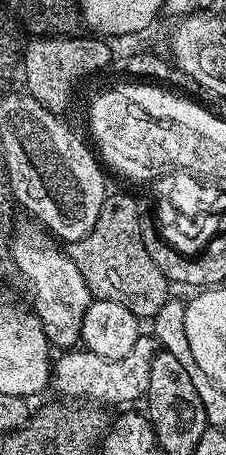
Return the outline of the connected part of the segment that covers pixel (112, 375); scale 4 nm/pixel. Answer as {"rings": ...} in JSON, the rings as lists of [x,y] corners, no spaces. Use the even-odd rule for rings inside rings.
{"rings":[[[140,333],[139,339],[128,348],[124,357],[105,359],[86,348],[71,348],[54,359],[50,385],[60,399],[78,400],[83,404],[98,404],[104,408],[123,406],[144,397],[149,388],[149,368],[157,353],[157,343],[150,333]]]}

